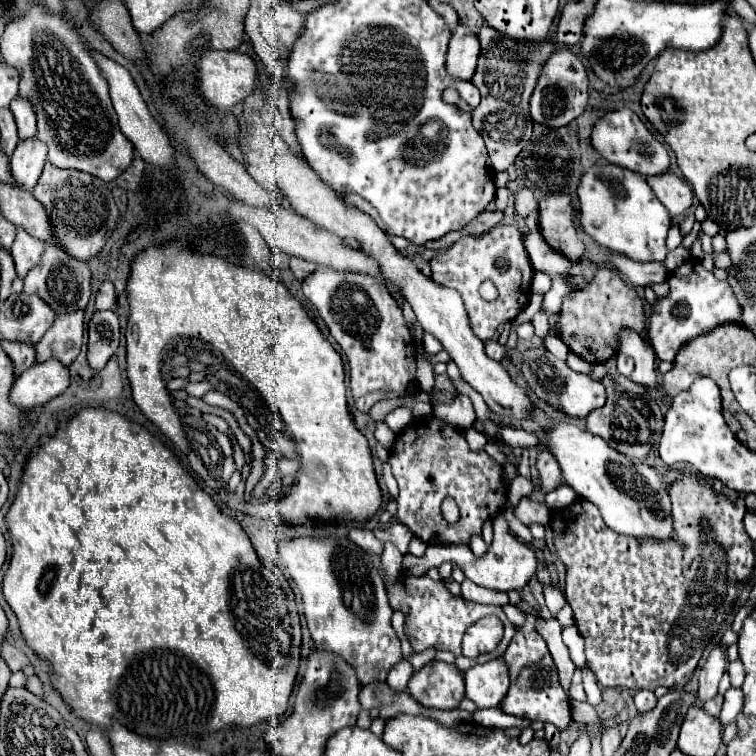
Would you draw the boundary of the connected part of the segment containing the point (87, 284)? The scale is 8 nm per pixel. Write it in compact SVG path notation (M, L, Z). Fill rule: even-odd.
M46 245L38 265L32 267L28 271L28 275L24 277L24 291L28 295L34 293L34 295L46 299L46 303L50 303L50 307L54 307L54 311L58 315L68 313L66 307L72 307L72 311L78 311L78 309L84 309L90 301L90 295L92 295L92 269L90 269L88 263L70 257L62 247Z

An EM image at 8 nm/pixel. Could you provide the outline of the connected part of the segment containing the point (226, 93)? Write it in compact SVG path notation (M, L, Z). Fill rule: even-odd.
M208 51L206 55L202 55L198 63L198 71L200 71L198 89L202 97L206 97L206 101L218 109L234 107L236 103L244 101L250 93L254 93L258 85L256 61L250 55L238 51Z

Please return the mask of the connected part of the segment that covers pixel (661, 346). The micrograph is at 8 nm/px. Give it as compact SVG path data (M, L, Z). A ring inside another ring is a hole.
M690 259L682 263L678 269L674 269L674 273L670 273L668 285L670 297L658 299L658 303L652 307L646 335L646 341L654 347L656 355L662 361L674 361L680 347L704 335L706 331L712 331L718 325L742 325L742 307L734 297L732 287L728 285L728 281L716 279L712 271L706 271L698 259Z

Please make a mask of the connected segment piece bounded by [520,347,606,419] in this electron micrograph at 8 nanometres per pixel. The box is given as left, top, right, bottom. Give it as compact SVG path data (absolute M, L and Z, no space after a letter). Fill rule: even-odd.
M544 347L528 349L522 355L520 375L524 377L524 381L528 383L528 387L536 393L538 399L546 401L556 411L562 411L562 413L566 413L568 417L574 417L574 419L584 419L590 411L602 407L606 403L606 389L604 389L602 383L592 381L588 375L582 375L582 373L572 371L564 361L556 359Z

